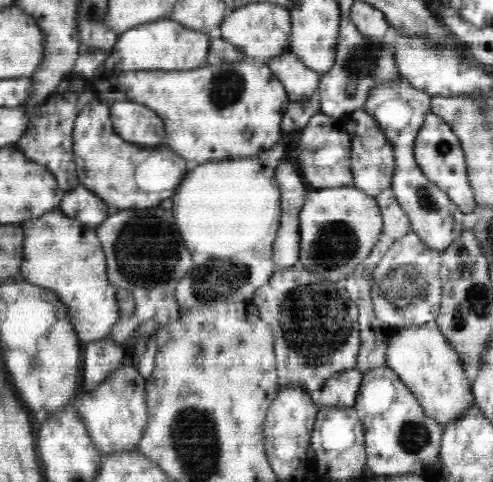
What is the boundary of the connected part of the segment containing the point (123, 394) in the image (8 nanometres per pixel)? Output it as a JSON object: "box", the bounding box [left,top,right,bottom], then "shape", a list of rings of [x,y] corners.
{"box":[77,362,148,455],"shape":[[[128,362],[105,377],[96,388],[77,399],[80,418],[95,447],[102,455],[139,448],[148,420],[148,411],[145,378],[140,376],[135,366],[130,366]]]}

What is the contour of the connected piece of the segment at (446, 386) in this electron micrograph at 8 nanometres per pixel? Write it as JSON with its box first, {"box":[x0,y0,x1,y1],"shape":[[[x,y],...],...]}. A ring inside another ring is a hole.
{"box":[386,324,475,427],"shape":[[[434,324],[418,328],[402,328],[390,337],[386,349],[386,367],[392,369],[407,385],[428,417],[448,427],[460,420],[475,404],[472,385],[460,362],[458,353]]]}

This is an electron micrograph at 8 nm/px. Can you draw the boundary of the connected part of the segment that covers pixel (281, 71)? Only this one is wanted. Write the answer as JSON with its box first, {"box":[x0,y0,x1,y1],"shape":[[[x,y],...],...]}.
{"box":[266,50,322,103],"shape":[[[291,50],[286,51],[280,58],[270,58],[266,66],[282,81],[290,103],[310,101],[318,93],[322,74],[306,68],[298,56],[291,54]]]}

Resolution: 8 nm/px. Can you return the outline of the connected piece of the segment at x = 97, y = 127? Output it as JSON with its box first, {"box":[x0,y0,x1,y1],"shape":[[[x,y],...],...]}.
{"box":[73,97,175,210],"shape":[[[94,97],[92,102],[89,102],[76,117],[75,126],[73,130],[73,153],[75,156],[75,163],[77,168],[78,182],[91,189],[92,192],[99,195],[99,197],[107,204],[112,210],[118,209],[142,209],[157,206],[164,200],[164,198],[171,198],[175,193],[174,190],[164,190],[164,192],[152,192],[152,190],[140,190],[136,184],[136,170],[140,164],[148,162],[148,158],[156,152],[170,152],[171,148],[162,148],[166,144],[161,144],[156,148],[144,147],[138,144],[132,144],[126,141],[122,136],[115,133],[111,121],[111,106],[107,102],[100,101],[100,98]]]}

